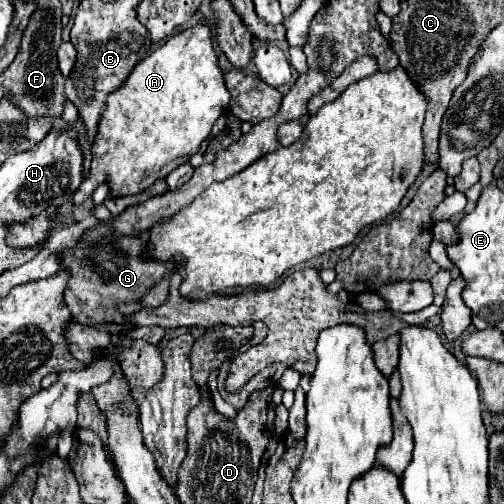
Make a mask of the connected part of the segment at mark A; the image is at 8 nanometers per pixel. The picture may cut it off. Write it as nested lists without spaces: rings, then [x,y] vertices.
[[[196,25],[188,31],[178,33],[168,39],[162,47],[152,51],[142,63],[138,63],[124,85],[120,85],[106,99],[106,109],[98,123],[98,133],[92,145],[90,171],[80,185],[80,189],[90,197],[90,193],[108,181],[110,195],[124,197],[136,195],[148,189],[156,179],[164,179],[176,167],[186,163],[210,135],[214,121],[228,109],[230,93],[224,85],[222,71],[218,67],[218,57],[212,47],[212,29]]]

